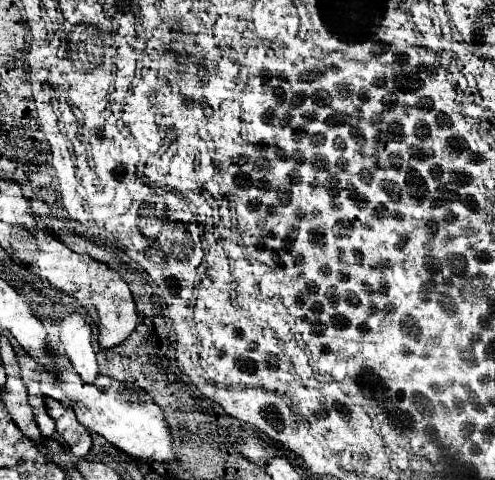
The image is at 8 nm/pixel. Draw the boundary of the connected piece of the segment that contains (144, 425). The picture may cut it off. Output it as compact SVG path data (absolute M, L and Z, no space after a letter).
M53 346L55 352L61 352L61 360L57 362L57 368L63 376L65 386L61 388L41 388L42 393L70 406L77 414L77 420L91 432L101 434L107 438L113 446L127 452L129 456L137 460L153 460L153 462L173 462L175 452L175 440L171 434L171 428L165 420L163 408L145 392L145 390L127 390L119 380L99 374L99 382L85 384L72 367L69 358L65 356L63 348Z

